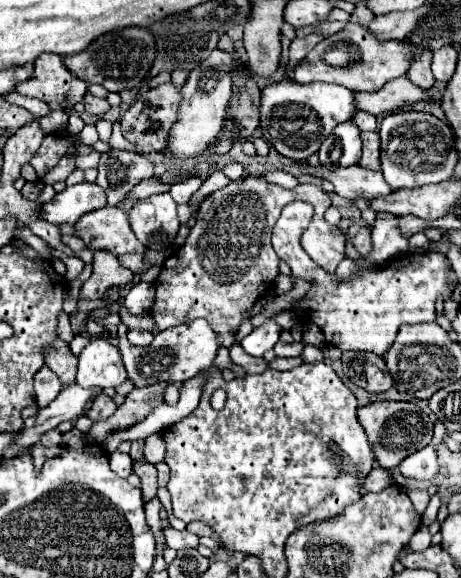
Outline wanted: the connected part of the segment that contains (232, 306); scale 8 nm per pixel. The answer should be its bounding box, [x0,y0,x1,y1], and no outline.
[150,175,346,347]

